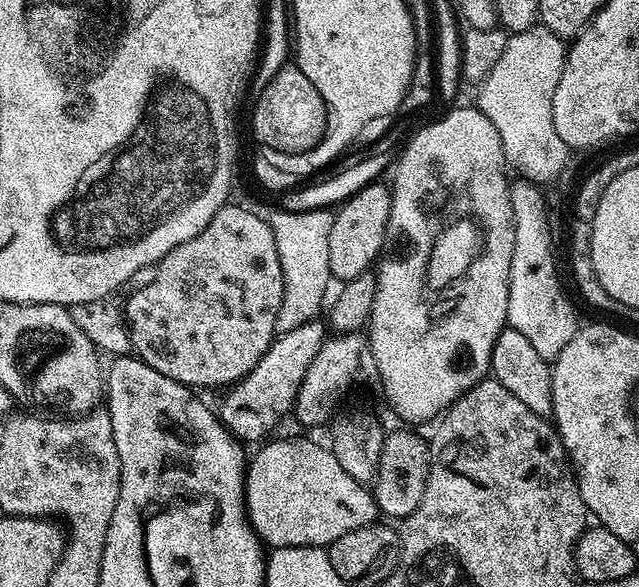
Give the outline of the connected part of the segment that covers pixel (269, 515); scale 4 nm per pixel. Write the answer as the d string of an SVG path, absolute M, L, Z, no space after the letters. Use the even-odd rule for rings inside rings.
M276 439L258 446L257 456L245 468L245 516L266 548L328 548L343 533L378 522L372 490L345 472L326 444L313 439Z

